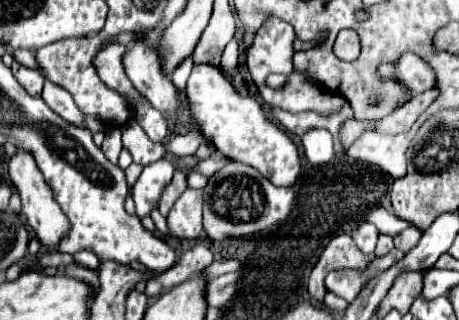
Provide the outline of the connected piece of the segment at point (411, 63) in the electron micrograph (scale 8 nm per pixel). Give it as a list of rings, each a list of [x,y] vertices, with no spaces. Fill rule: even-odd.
[[[403,54],[395,66],[381,66],[379,72],[383,76],[389,76],[395,72],[399,80],[409,88],[411,96],[417,96],[435,86],[433,70],[415,54]]]

